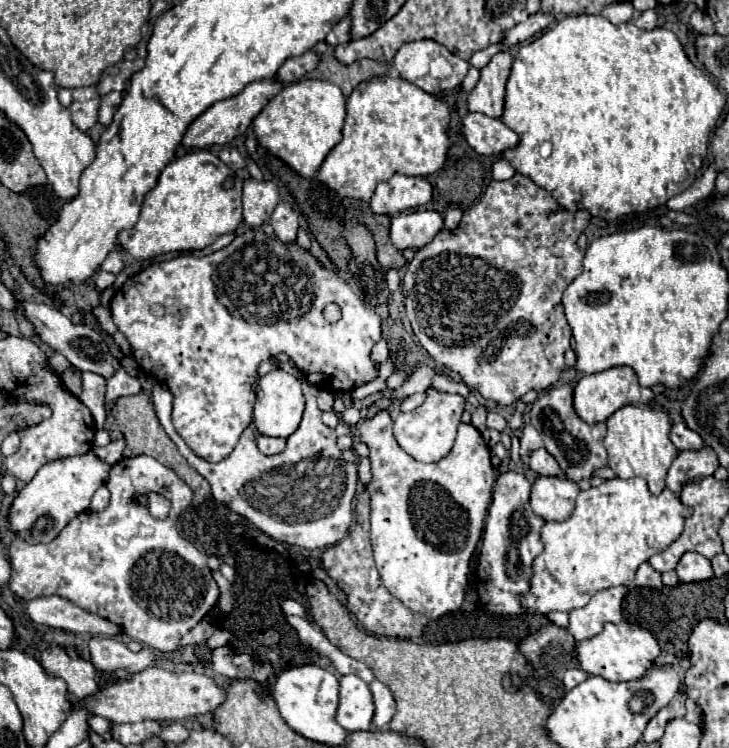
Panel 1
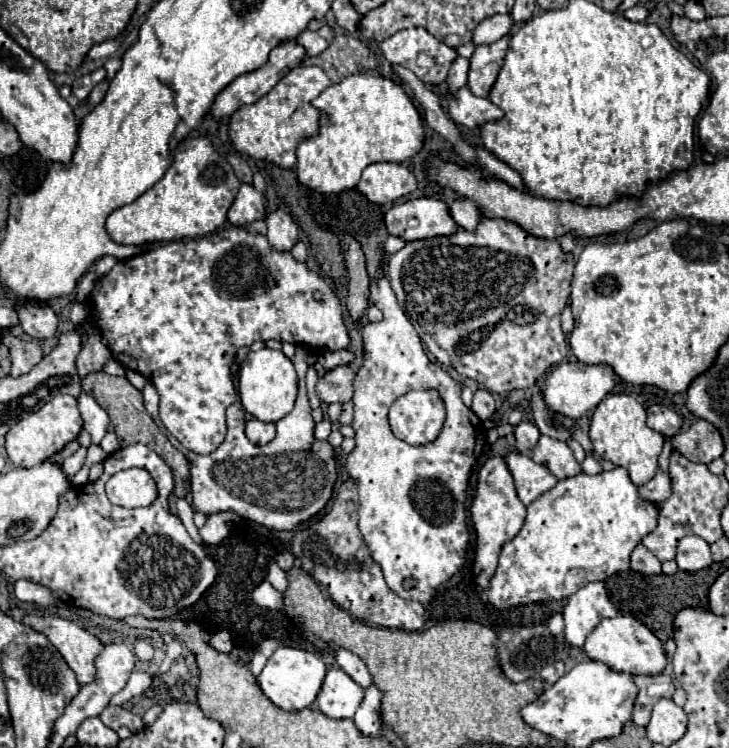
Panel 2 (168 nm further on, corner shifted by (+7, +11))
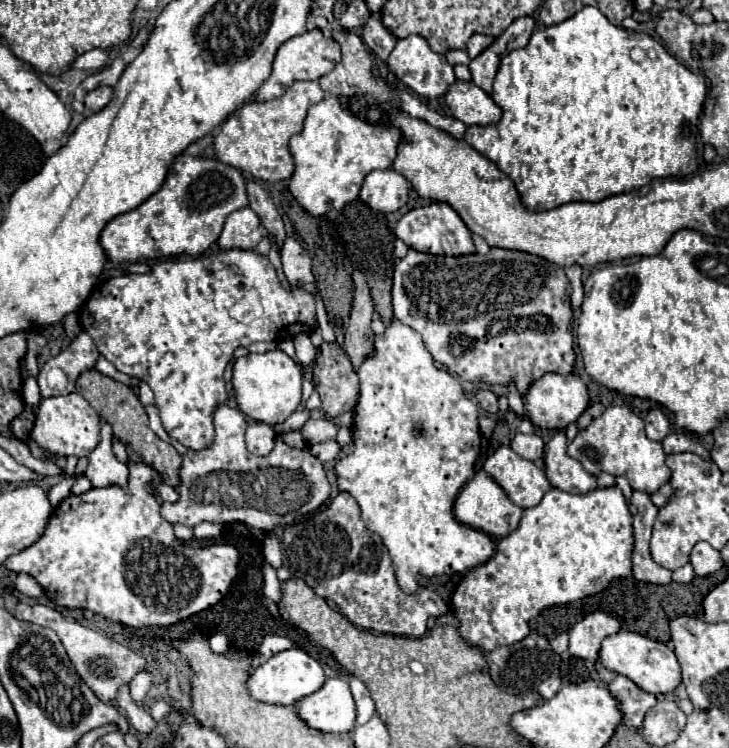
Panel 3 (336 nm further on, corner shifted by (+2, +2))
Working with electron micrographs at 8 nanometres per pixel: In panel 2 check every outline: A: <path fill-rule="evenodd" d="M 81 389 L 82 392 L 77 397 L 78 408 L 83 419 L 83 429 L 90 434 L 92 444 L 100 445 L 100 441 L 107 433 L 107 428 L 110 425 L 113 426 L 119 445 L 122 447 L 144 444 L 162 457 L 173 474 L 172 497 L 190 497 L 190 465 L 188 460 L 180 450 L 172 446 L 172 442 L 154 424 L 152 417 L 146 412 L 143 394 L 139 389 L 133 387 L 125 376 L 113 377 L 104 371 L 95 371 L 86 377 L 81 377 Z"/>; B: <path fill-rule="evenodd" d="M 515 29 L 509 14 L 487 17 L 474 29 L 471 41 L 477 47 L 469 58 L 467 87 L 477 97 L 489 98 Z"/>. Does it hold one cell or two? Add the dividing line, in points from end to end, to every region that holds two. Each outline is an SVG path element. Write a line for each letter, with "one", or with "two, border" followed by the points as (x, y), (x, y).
A: two, border (82, 392), (87, 392), (107, 414), (110, 424)
B: two, border (510, 34), (504, 34), (493, 42), (477, 46)

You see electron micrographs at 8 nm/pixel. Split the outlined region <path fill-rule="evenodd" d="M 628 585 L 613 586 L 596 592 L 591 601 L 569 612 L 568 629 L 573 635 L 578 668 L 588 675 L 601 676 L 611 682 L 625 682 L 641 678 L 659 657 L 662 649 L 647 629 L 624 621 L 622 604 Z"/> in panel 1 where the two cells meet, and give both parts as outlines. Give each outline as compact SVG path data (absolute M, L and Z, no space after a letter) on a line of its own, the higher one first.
M620 585L599 590L583 608L571 610L568 629L573 639L576 642L587 640L599 634L605 623L622 622L622 604L628 589L628 585Z
M622 620L619 624L605 623L603 630L581 642L575 643L578 668L588 675L601 676L611 682L625 682L641 678L659 657L662 649L657 639L647 629Z

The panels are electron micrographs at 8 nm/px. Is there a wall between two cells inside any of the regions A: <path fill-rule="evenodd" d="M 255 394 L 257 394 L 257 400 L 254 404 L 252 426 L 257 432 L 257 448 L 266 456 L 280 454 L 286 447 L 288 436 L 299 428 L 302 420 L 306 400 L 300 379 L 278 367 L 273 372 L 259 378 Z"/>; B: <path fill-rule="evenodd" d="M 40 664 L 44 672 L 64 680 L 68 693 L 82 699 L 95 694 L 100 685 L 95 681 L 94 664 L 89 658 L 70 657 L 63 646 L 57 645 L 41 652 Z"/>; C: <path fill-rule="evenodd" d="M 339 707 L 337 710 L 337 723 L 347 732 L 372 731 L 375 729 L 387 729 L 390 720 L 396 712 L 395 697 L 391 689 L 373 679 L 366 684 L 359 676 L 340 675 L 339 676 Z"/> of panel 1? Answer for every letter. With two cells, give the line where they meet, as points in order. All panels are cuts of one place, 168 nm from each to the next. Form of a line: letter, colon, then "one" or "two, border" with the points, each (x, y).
A: two, border (257, 434), (279, 436), (286, 439)
B: one
C: two, border (368, 684), (374, 703), (371, 724), (375, 728)

